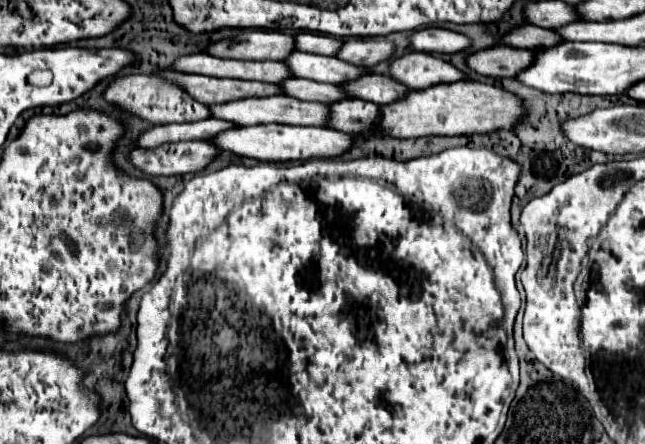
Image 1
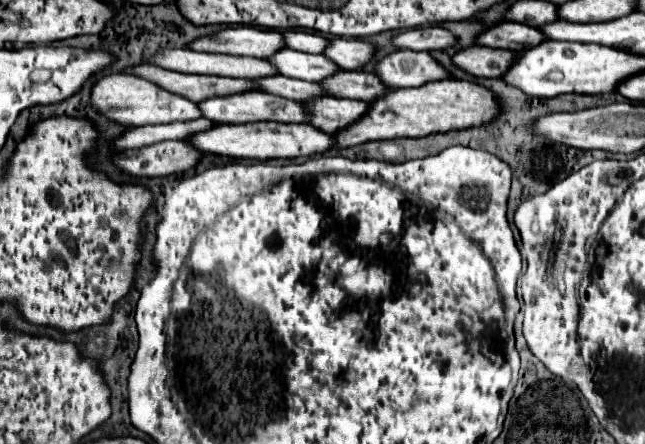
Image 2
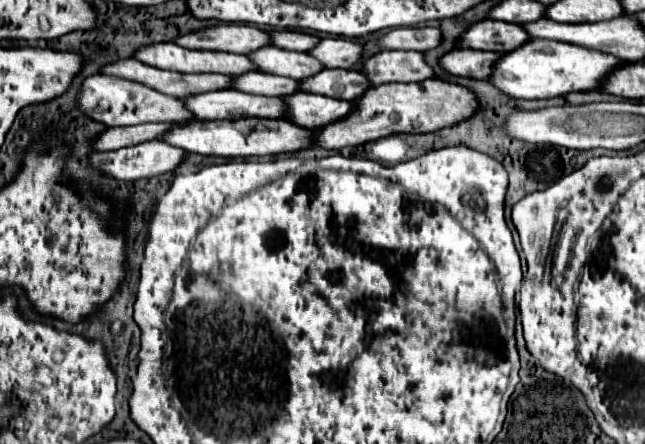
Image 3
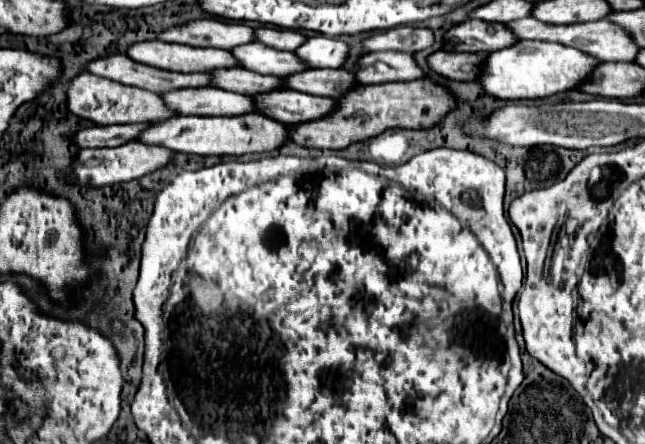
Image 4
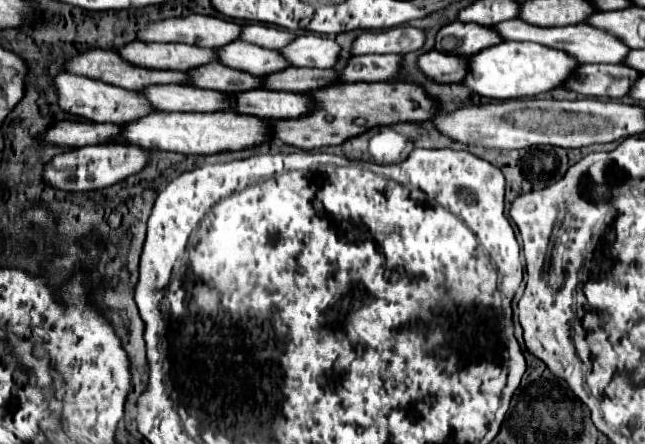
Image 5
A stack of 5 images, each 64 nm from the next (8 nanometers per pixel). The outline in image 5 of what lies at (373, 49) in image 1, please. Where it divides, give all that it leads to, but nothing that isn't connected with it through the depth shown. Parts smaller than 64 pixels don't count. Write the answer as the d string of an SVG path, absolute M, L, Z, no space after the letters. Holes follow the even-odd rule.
M298 36L288 46L278 50L290 66L308 68L332 68L336 64L340 46L324 36Z

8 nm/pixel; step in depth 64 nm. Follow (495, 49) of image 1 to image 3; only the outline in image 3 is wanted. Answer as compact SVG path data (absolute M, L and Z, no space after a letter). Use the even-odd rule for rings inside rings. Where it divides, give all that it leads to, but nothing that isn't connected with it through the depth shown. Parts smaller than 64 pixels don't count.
M452 50L440 56L440 66L452 76L464 76L474 80L488 80L492 66L500 54L480 50Z

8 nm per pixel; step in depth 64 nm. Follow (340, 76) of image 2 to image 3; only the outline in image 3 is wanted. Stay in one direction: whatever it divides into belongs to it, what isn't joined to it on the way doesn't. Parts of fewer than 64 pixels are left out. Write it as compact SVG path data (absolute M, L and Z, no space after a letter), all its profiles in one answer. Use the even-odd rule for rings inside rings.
M320 70L314 78L300 80L302 92L322 94L336 100L354 100L360 98L370 88L370 82L362 72L356 70Z

